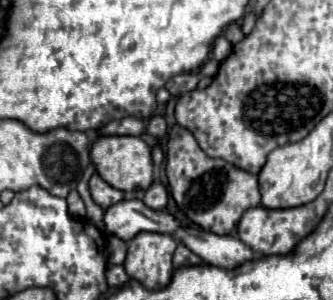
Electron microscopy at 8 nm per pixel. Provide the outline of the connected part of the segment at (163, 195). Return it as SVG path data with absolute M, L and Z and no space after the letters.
M154 182L148 190L142 192L142 202L154 210L164 210L168 202L168 190L160 182Z

